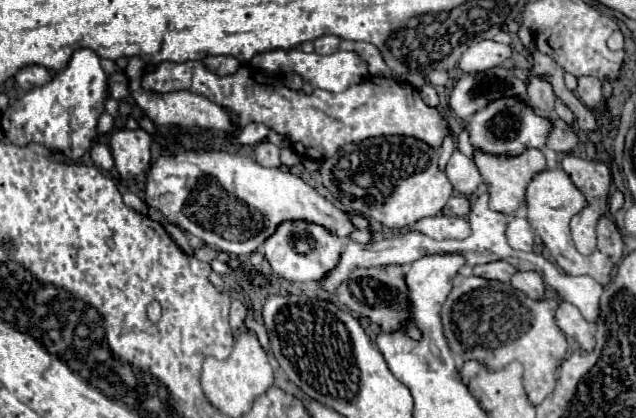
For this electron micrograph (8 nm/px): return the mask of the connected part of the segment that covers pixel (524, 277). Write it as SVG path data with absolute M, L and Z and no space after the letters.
M520 271L516 273L512 279L510 279L512 287L520 289L526 297L534 299L534 301L542 301L544 299L544 283L542 283L542 277L540 275L534 275L532 271Z

